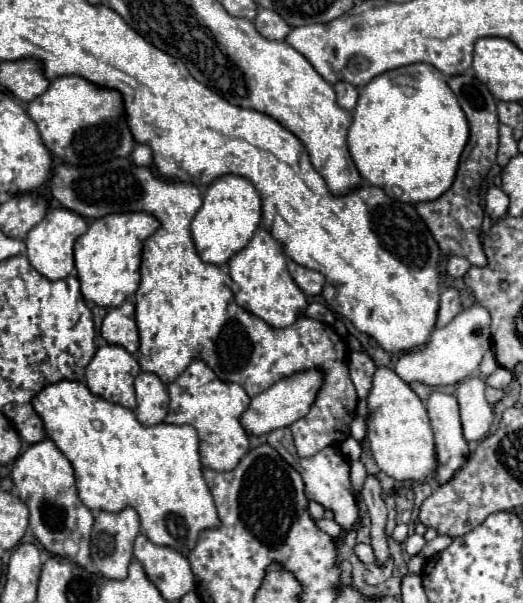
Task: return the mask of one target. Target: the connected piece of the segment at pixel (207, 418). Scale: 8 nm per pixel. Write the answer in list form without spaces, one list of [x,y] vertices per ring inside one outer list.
[[[192,361],[188,369],[168,385],[170,407],[166,423],[192,425],[200,437],[202,465],[214,471],[230,471],[250,451],[250,437],[240,423],[242,413],[250,407],[248,393],[236,383],[224,383],[214,377],[212,369],[202,361]]]

